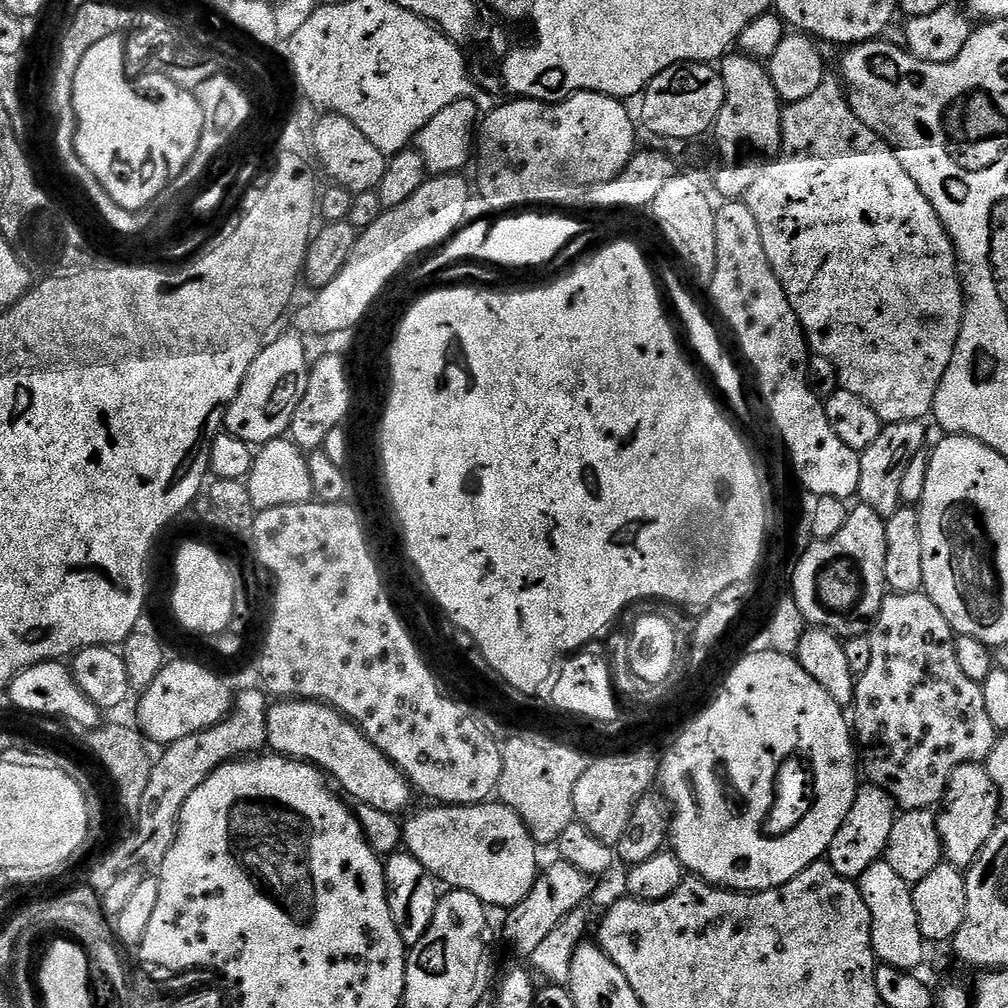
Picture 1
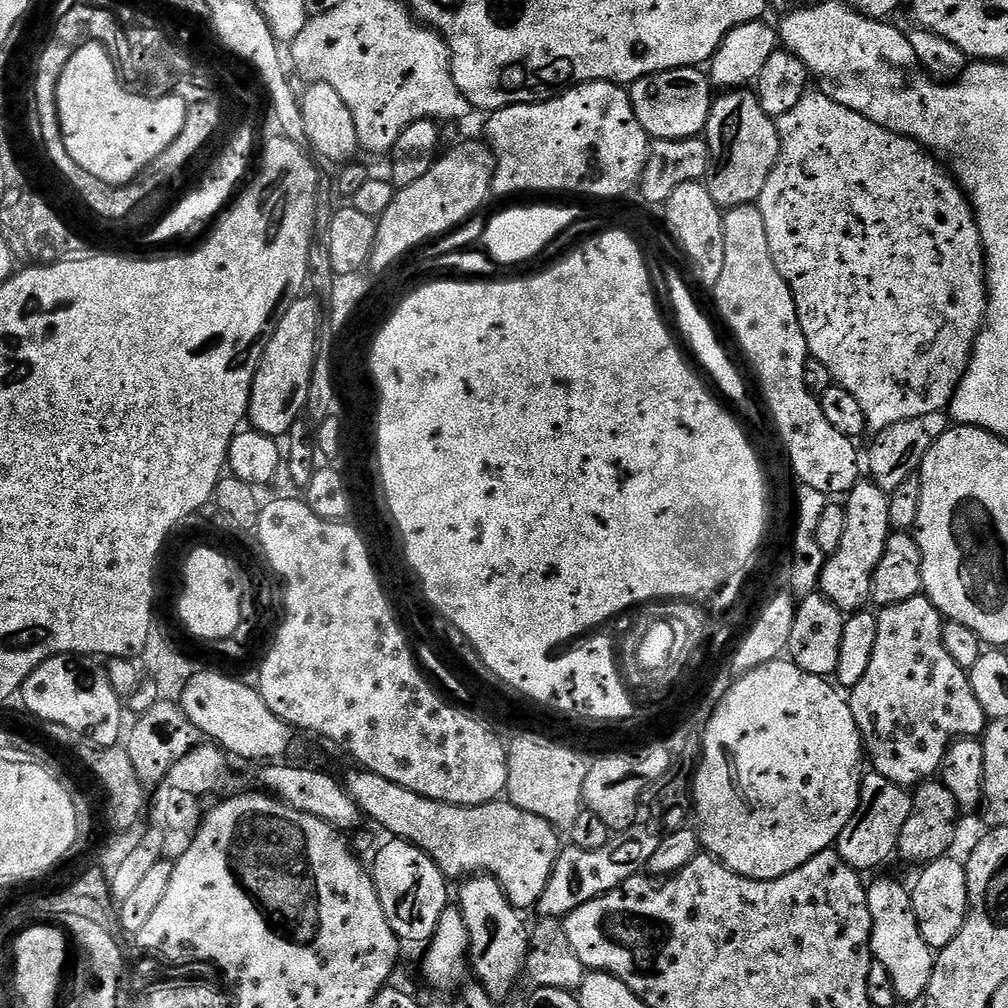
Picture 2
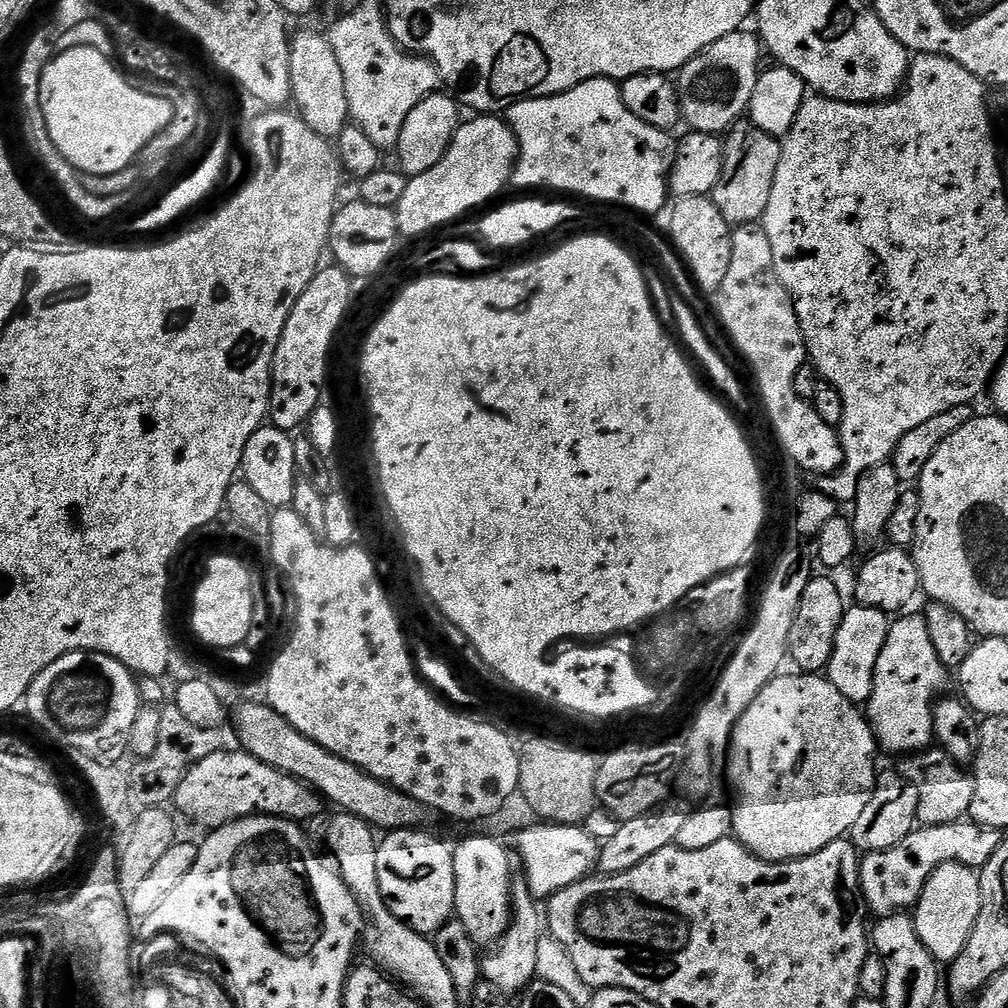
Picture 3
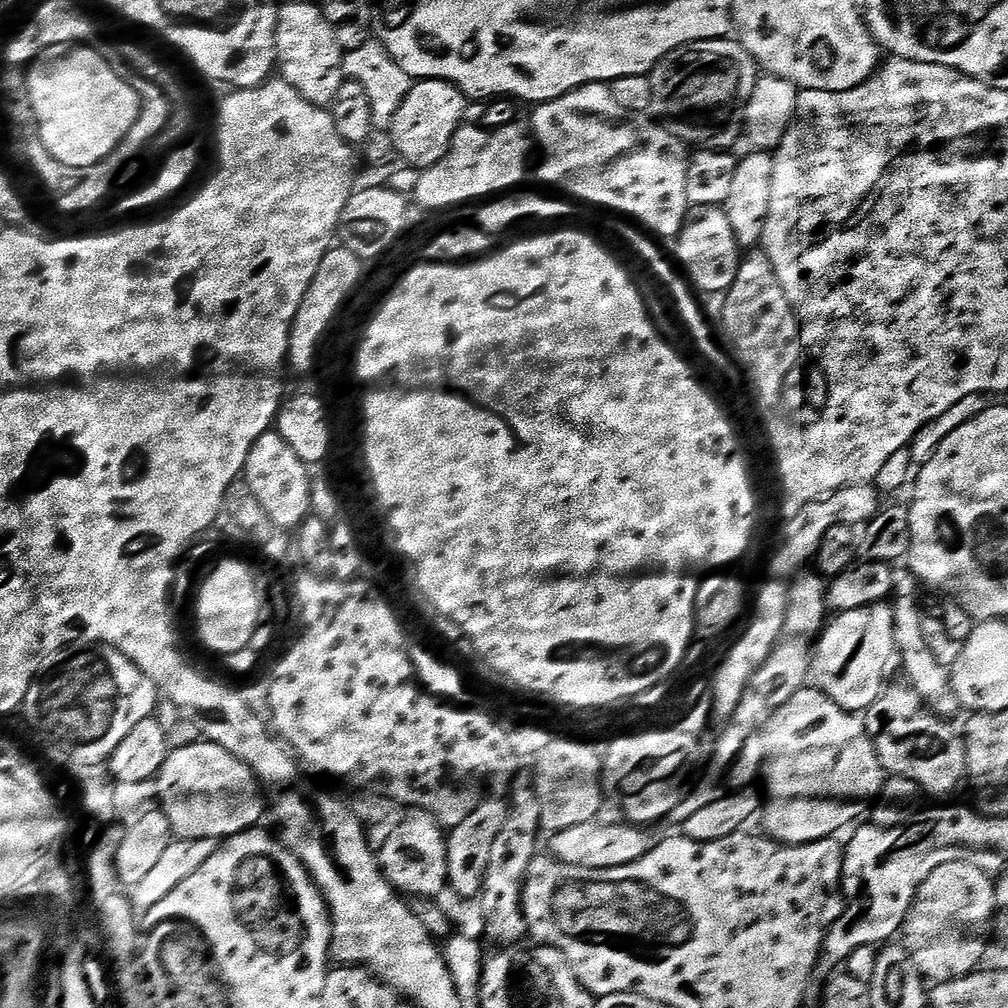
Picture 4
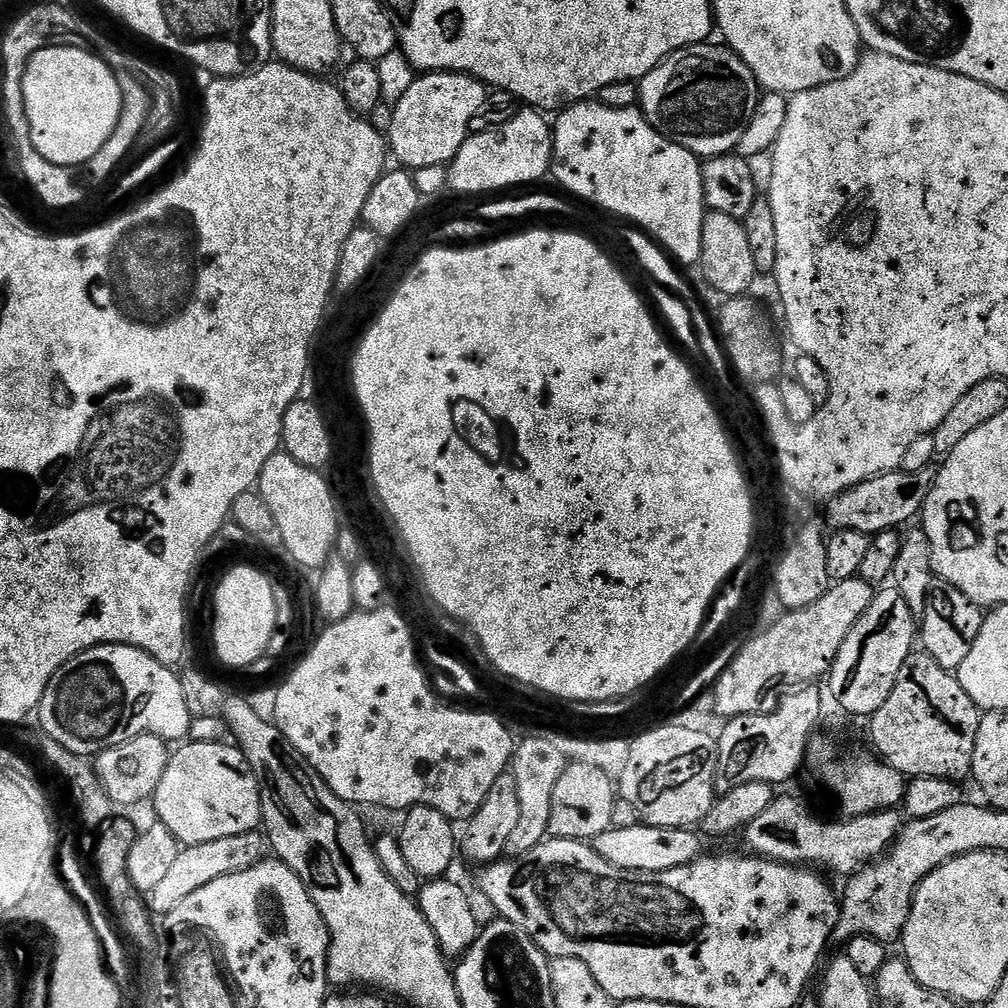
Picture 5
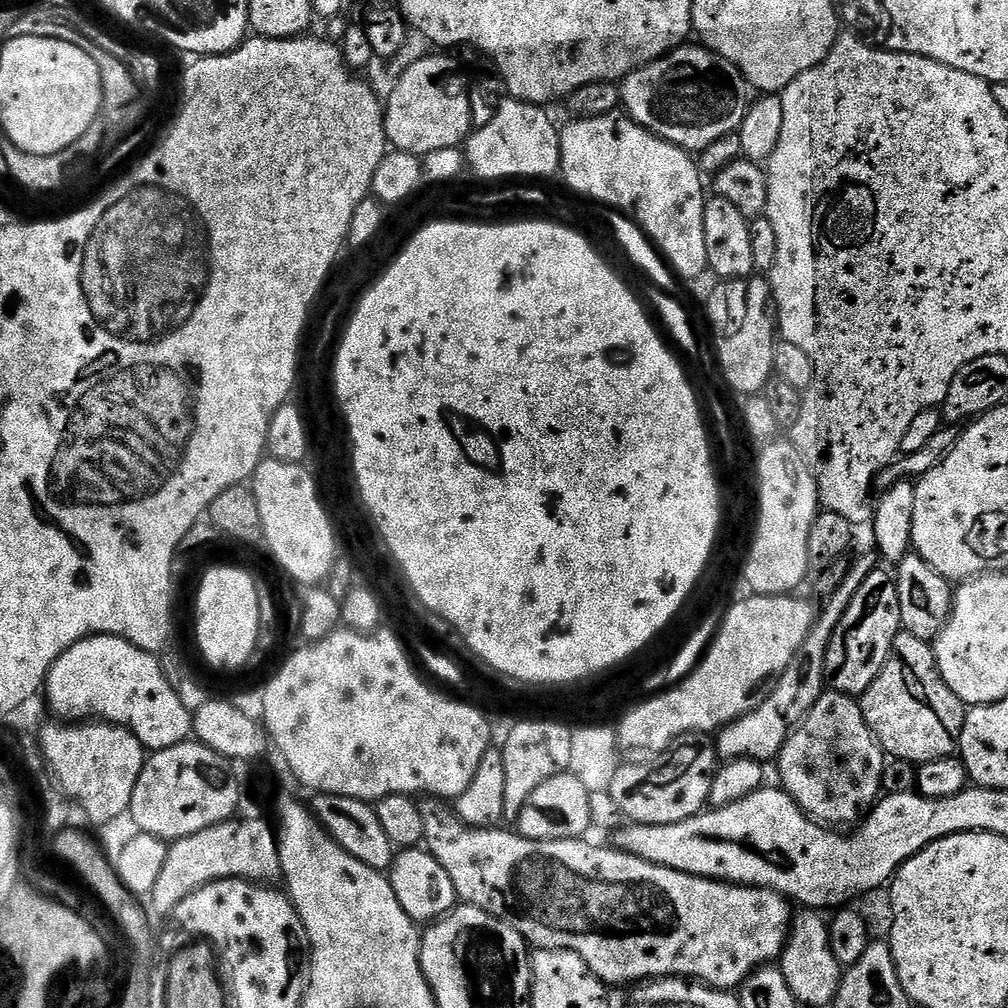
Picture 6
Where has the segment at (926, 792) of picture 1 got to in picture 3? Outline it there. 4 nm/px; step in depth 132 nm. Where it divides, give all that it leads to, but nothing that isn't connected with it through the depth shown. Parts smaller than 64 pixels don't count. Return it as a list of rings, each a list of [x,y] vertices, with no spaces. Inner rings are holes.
[[[897,615],[888,625],[878,666],[874,666],[874,690],[866,705],[868,724],[876,735],[877,745],[883,751],[885,748],[893,752],[896,758],[933,747],[936,731],[932,709],[950,676],[949,669],[938,658],[938,650],[934,650],[934,642],[930,642],[930,630],[923,615],[908,615]]]

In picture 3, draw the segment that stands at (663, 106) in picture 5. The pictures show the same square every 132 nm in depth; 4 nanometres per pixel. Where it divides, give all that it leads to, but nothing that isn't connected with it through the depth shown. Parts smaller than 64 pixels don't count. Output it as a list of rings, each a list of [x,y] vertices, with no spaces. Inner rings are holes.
[[[748,30],[726,34],[726,38],[702,50],[680,69],[680,114],[683,123],[688,123],[691,131],[724,134],[747,113],[754,86],[762,71],[762,44],[753,33],[752,36]]]

